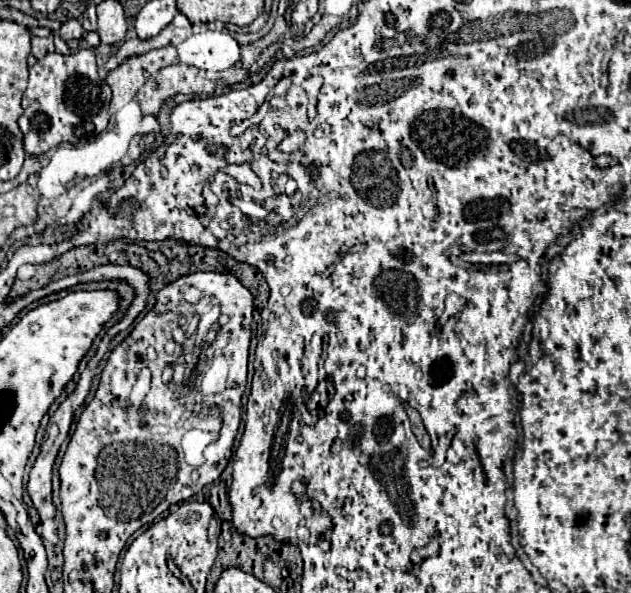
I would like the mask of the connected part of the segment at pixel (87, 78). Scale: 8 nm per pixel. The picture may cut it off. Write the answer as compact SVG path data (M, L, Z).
M78 50L74 54L58 54L50 52L44 58L40 58L32 68L30 68L30 78L28 78L28 88L22 96L22 108L24 114L20 116L18 124L20 130L24 132L24 150L28 154L44 154L50 148L70 142L70 144L88 144L94 140L96 134L100 134L106 124L108 124L108 104L110 104L110 88L108 84L98 76L96 70L96 60L92 50Z

